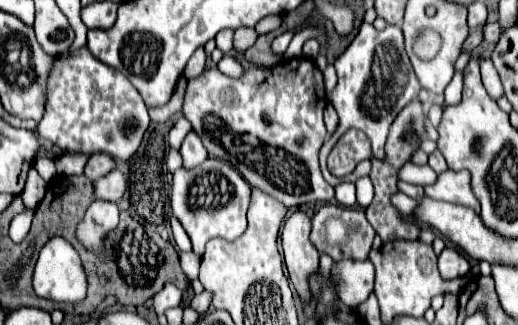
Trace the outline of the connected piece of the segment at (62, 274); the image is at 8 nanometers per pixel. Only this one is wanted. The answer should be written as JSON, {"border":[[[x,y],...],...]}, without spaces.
{"border":[[[52,237],[38,255],[36,267],[34,267],[34,291],[38,297],[56,301],[56,303],[72,303],[82,301],[87,294],[87,278],[82,267],[82,261],[76,253],[76,249],[62,237]]]}

